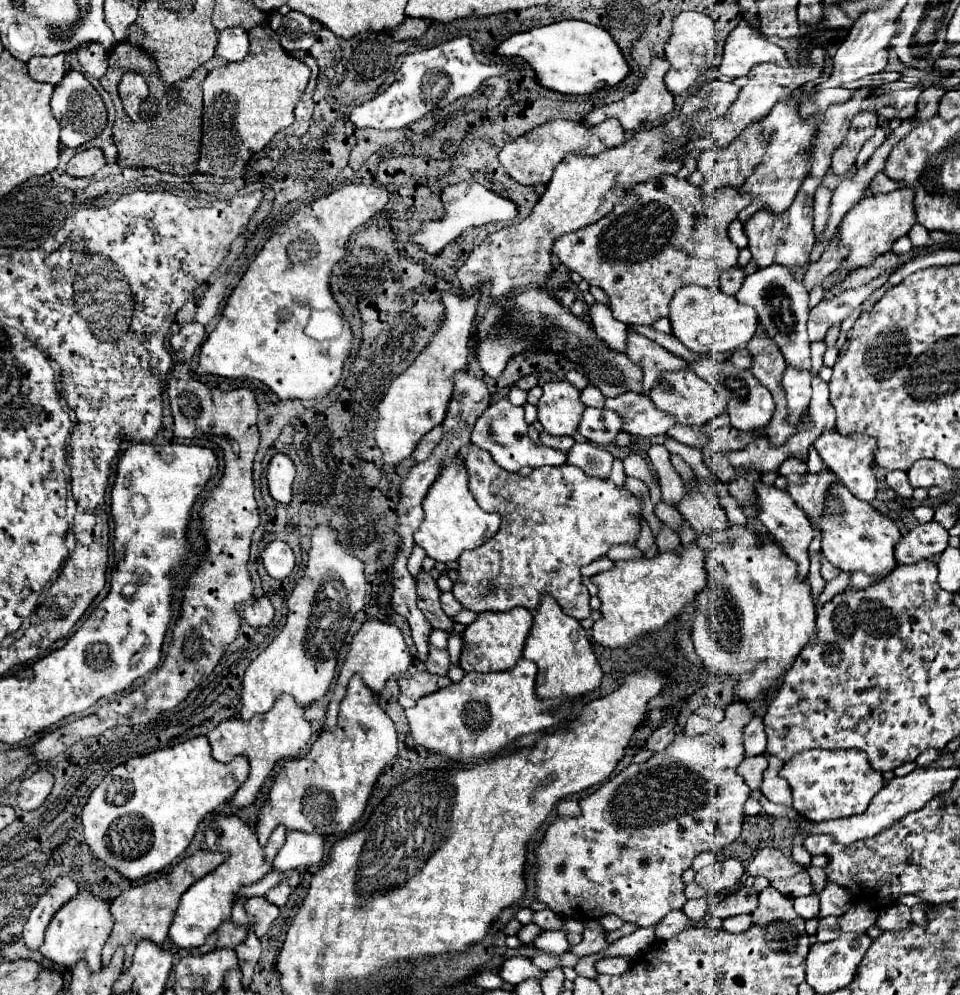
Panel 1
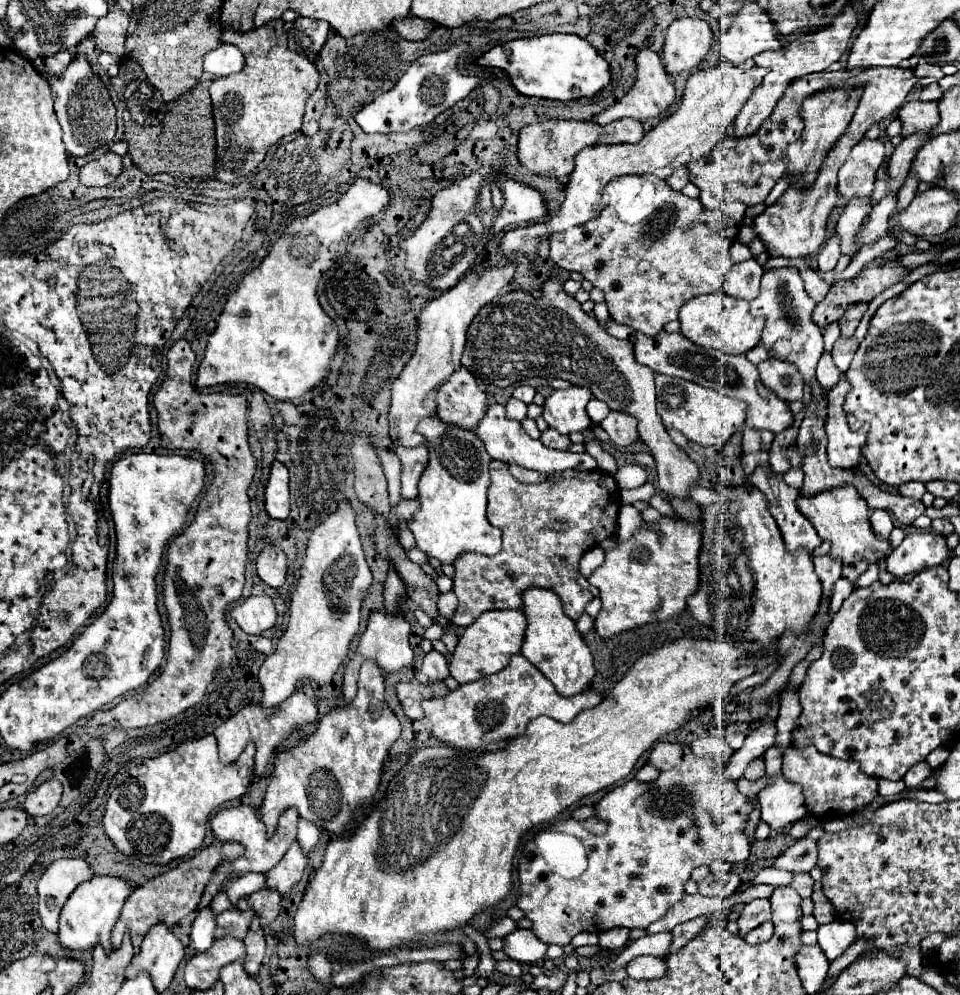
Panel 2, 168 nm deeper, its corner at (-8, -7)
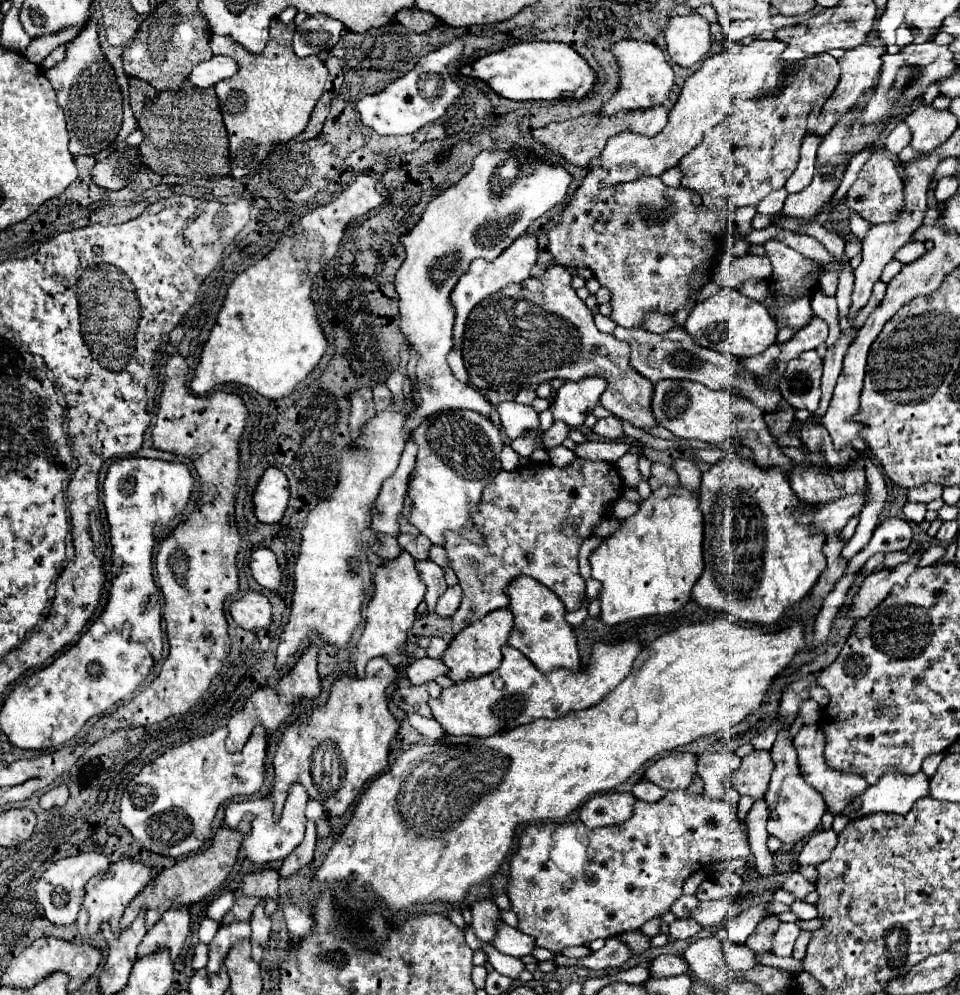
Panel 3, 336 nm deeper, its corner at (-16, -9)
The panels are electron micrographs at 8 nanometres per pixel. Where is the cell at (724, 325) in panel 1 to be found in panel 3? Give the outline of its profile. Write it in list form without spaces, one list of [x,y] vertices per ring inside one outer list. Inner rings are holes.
[[[722,288],[718,294],[696,304],[684,328],[698,346],[712,348],[716,352],[724,352],[734,358],[762,354],[768,346],[776,342],[776,334],[778,334],[778,324],[762,302],[742,296],[738,290],[730,290],[730,288]]]

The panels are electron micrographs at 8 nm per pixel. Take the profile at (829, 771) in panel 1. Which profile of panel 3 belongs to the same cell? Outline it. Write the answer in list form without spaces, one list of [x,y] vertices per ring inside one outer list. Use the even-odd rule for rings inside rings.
[[[816,724],[802,726],[802,730],[794,736],[794,746],[798,750],[798,762],[800,762],[800,770],[806,776],[806,782],[824,796],[828,812],[840,814],[860,792],[866,790],[868,784],[866,784],[866,780],[860,780],[860,776],[852,776],[852,774],[844,774],[844,772],[836,772],[836,770],[828,768],[828,764],[824,760],[824,732],[820,726],[816,726]]]

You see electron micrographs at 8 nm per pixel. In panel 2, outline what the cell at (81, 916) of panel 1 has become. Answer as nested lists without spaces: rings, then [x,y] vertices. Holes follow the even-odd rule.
[[[94,876],[88,882],[82,882],[74,892],[72,898],[64,904],[64,910],[60,914],[60,930],[58,940],[64,948],[74,952],[86,952],[92,950],[96,944],[104,948],[104,952],[112,952],[110,946],[110,932],[120,920],[120,910],[126,898],[130,896],[132,886],[122,878],[112,876]]]

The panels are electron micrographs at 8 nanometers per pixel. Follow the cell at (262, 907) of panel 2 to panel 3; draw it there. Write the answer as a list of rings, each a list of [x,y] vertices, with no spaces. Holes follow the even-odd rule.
[[[268,868],[260,872],[250,872],[242,878],[240,890],[246,896],[258,896],[266,902],[268,916],[278,908],[278,872]]]

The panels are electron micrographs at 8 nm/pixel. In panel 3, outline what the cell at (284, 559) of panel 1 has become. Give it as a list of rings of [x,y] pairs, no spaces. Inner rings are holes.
[[[258,548],[252,552],[250,556],[250,572],[254,576],[254,580],[266,588],[266,590],[276,590],[280,586],[280,570],[278,570],[278,562],[276,556],[268,550],[268,548]]]

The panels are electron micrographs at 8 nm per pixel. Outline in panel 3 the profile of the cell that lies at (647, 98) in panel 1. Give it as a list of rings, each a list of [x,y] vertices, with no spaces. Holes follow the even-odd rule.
[[[618,40],[616,44],[612,44],[610,50],[618,64],[620,84],[618,90],[612,94],[612,98],[602,106],[604,114],[612,116],[622,110],[644,110],[658,106],[666,100],[666,96],[674,86],[674,72],[670,64],[664,60],[664,52],[656,44],[642,40]]]

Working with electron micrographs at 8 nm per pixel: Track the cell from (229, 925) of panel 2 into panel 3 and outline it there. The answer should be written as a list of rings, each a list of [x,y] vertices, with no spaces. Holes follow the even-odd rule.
[[[236,892],[236,902],[230,908],[230,912],[224,916],[222,922],[236,922],[236,920],[250,920],[252,916],[252,908],[258,904],[260,900],[256,900],[254,896],[246,896],[242,892]]]

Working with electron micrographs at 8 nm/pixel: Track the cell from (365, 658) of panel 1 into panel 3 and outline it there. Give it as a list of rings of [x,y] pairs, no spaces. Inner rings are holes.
[[[402,552],[398,558],[384,562],[376,574],[374,574],[374,596],[368,602],[366,610],[366,626],[356,646],[356,676],[364,676],[366,662],[376,656],[388,656],[388,654],[402,654],[402,646],[406,644],[408,630],[414,624],[416,608],[424,600],[426,586],[420,582],[420,576],[416,572],[416,562],[408,552]]]

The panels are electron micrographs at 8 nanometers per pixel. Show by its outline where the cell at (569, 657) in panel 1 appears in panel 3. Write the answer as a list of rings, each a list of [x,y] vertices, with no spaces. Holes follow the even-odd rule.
[[[518,576],[508,584],[506,596],[510,600],[508,608],[514,616],[514,626],[510,630],[508,644],[518,648],[526,658],[530,658],[540,672],[550,672],[554,668],[578,670],[580,654],[576,646],[576,636],[564,620],[566,608],[564,604],[560,604],[556,594],[544,588],[540,582],[532,580],[530,576]]]

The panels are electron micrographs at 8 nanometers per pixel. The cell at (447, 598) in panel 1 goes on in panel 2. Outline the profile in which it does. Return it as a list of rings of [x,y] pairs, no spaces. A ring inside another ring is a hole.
[[[454,592],[440,594],[440,598],[438,598],[438,610],[440,610],[440,614],[442,614],[446,620],[450,620],[450,618],[454,616],[456,608],[458,608],[458,598],[456,598]]]

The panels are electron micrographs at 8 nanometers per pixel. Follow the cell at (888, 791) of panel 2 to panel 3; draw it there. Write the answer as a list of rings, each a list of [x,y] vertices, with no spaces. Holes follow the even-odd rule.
[[[900,768],[888,770],[880,776],[874,786],[868,786],[848,808],[844,808],[842,816],[848,820],[886,812],[886,814],[908,814],[916,800],[926,798],[930,794],[930,778],[924,772],[904,774]]]

